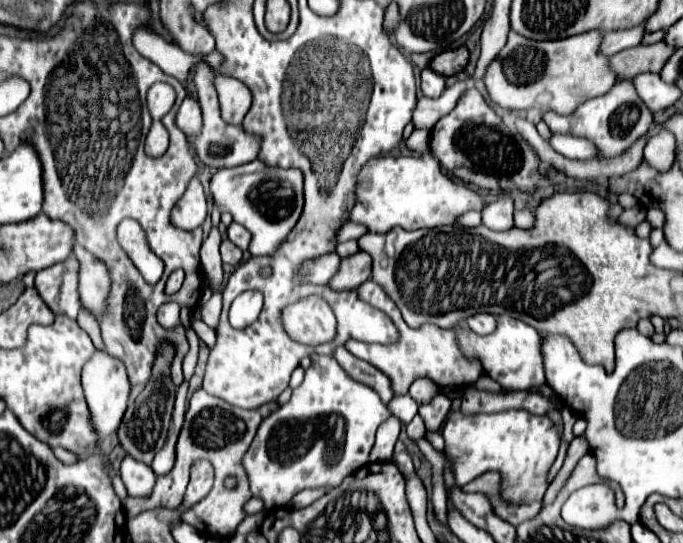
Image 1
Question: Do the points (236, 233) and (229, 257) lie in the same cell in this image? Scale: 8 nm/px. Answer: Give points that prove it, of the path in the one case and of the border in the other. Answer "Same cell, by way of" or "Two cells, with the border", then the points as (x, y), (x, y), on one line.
Two cells, with the border (226, 236), (228, 236), (229, 240), (231, 240), (233, 244), (236, 244), (246, 254)

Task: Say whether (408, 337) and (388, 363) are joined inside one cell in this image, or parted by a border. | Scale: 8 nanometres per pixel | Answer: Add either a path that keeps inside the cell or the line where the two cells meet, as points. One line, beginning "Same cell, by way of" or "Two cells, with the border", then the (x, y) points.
Same cell, by way of (402, 351)

